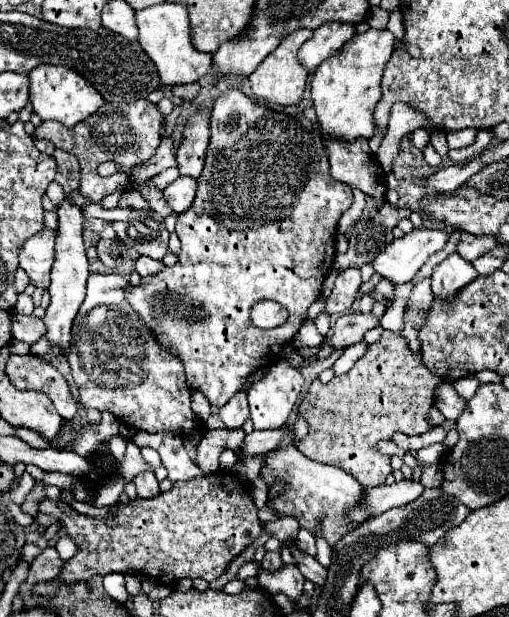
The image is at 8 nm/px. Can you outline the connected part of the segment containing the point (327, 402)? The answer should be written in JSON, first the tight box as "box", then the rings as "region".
{"box":[296,331,442,487],"region":[[[384,331],[382,337],[368,345],[368,351],[364,357],[360,357],[354,367],[340,377],[334,377],[330,383],[322,385],[320,381],[314,381],[304,395],[298,411],[308,419],[310,431],[308,435],[296,443],[299,451],[308,455],[314,461],[328,463],[342,467],[350,475],[356,477],[356,481],[362,483],[362,487],[376,487],[382,485],[384,479],[392,473],[390,469],[390,457],[384,457],[376,451],[376,443],[382,439],[392,439],[394,431],[402,431],[406,435],[420,435],[432,429],[428,417],[430,409],[434,405],[434,391],[442,383],[442,379],[424,365],[420,357],[416,357],[408,345],[406,339],[394,331]]]}

